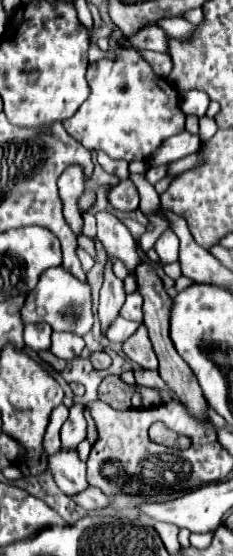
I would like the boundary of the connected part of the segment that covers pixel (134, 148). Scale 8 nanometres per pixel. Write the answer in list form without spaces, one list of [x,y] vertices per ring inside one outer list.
[[[117,48],[115,60],[99,60],[95,64],[89,64],[87,78],[91,86],[89,98],[83,102],[83,106],[77,110],[75,116],[65,120],[65,130],[81,142],[89,150],[103,150],[111,158],[121,158],[131,162],[135,160],[147,160],[153,150],[161,146],[163,140],[179,134],[185,130],[185,114],[179,108],[179,94],[177,90],[163,78],[157,78],[153,70],[149,68],[149,62],[141,58],[135,50],[129,48]]]

